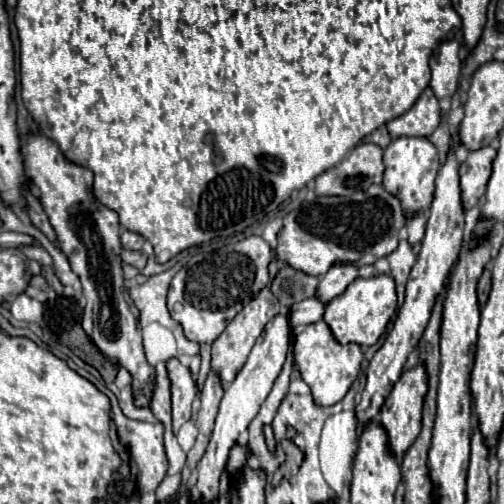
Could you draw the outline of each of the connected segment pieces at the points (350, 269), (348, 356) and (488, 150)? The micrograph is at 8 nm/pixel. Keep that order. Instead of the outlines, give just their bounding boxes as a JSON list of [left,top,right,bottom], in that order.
[[318,264,358,302],[294,320,362,406],[460,146,496,208]]

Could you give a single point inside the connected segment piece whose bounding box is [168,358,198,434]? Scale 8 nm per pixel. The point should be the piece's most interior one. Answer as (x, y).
(184, 391)

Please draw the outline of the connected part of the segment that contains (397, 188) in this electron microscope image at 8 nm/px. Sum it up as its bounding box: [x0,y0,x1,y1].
[382,136,440,216]

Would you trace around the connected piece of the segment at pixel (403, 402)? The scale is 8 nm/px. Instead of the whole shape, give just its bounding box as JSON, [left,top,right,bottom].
[378,364,428,460]

